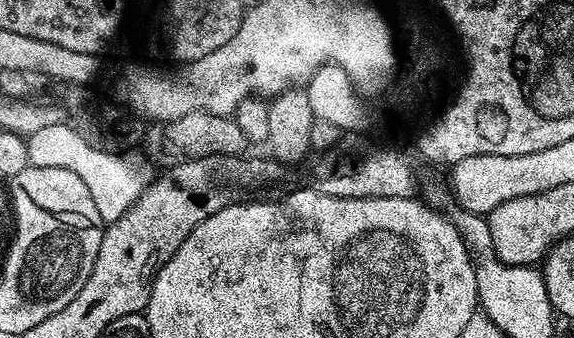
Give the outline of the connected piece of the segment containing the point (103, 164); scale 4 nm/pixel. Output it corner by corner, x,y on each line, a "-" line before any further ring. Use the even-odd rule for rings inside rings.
70,124
57,127
44,127
42,131
33,131
33,135
25,138
29,151
29,165
33,167
65,167
65,171
73,171
79,176
81,183
89,187
89,195
93,195
93,204
97,206
97,215
101,215
104,223
121,219
139,196
153,180
153,165
142,152
120,151
106,153
103,149
94,149
79,134
78,129

